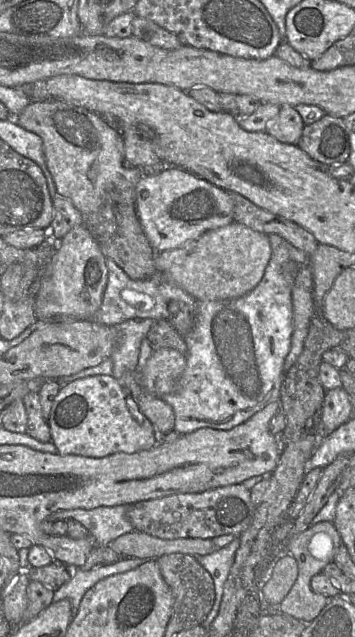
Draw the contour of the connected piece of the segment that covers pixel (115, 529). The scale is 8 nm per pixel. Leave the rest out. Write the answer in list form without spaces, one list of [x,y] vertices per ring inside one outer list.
[[[128,506],[97,507],[91,510],[73,509],[52,513],[47,519],[74,519],[80,522],[98,546],[108,546],[121,535],[132,532],[133,525],[127,516]]]

